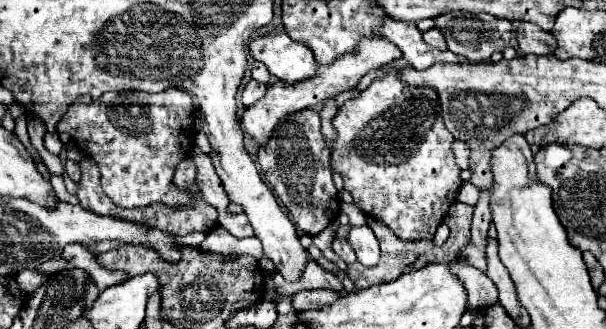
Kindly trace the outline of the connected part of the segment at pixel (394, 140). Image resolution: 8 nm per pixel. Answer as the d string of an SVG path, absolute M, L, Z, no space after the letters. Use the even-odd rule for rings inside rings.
M390 68L382 80L374 80L356 98L344 102L332 120L336 138L332 144L332 172L342 174L344 190L352 194L354 204L380 222L384 222L400 240L432 240L436 228L444 222L448 208L456 202L462 186L460 168L456 168L450 144L454 136L444 128L436 92L412 88Z

